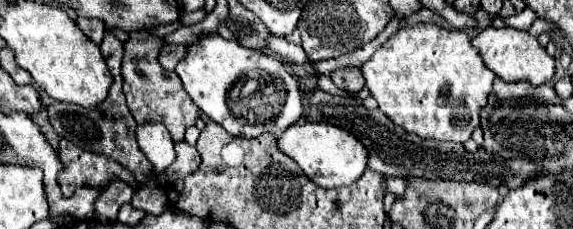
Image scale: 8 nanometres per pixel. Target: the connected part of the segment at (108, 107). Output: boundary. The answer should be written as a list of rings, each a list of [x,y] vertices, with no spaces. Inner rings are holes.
[[[105,34],[103,42],[101,42],[101,52],[107,62],[107,68],[113,74],[113,84],[109,88],[107,98],[93,110],[87,110],[83,106],[75,106],[75,104],[65,104],[65,102],[49,104],[49,120],[55,128],[55,132],[61,134],[65,140],[73,142],[75,146],[79,146],[83,150],[105,154],[107,158],[113,158],[115,162],[119,162],[123,168],[127,168],[133,174],[133,178],[137,180],[137,186],[143,186],[149,178],[155,176],[155,172],[153,172],[153,164],[145,158],[145,154],[137,146],[137,136],[135,136],[137,122],[133,120],[133,116],[125,104],[125,94],[123,94],[123,86],[121,86],[123,84],[123,76],[121,76],[123,42],[117,40],[113,34]]]

